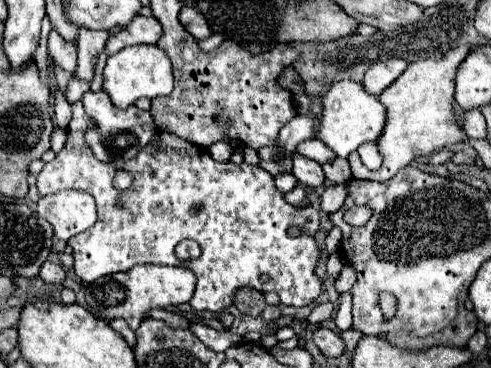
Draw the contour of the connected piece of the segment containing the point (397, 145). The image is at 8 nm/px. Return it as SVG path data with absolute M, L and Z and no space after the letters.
M459 45L447 51L441 57L427 57L409 63L403 71L403 77L385 89L379 95L379 101L387 107L387 125L383 129L381 139L377 141L379 151L383 155L383 165L371 176L358 174L358 168L350 164L354 178L360 180L386 181L395 175L399 169L407 167L415 157L425 157L465 139L465 133L455 117L455 73L457 67L465 61L467 53L473 51L475 45Z

